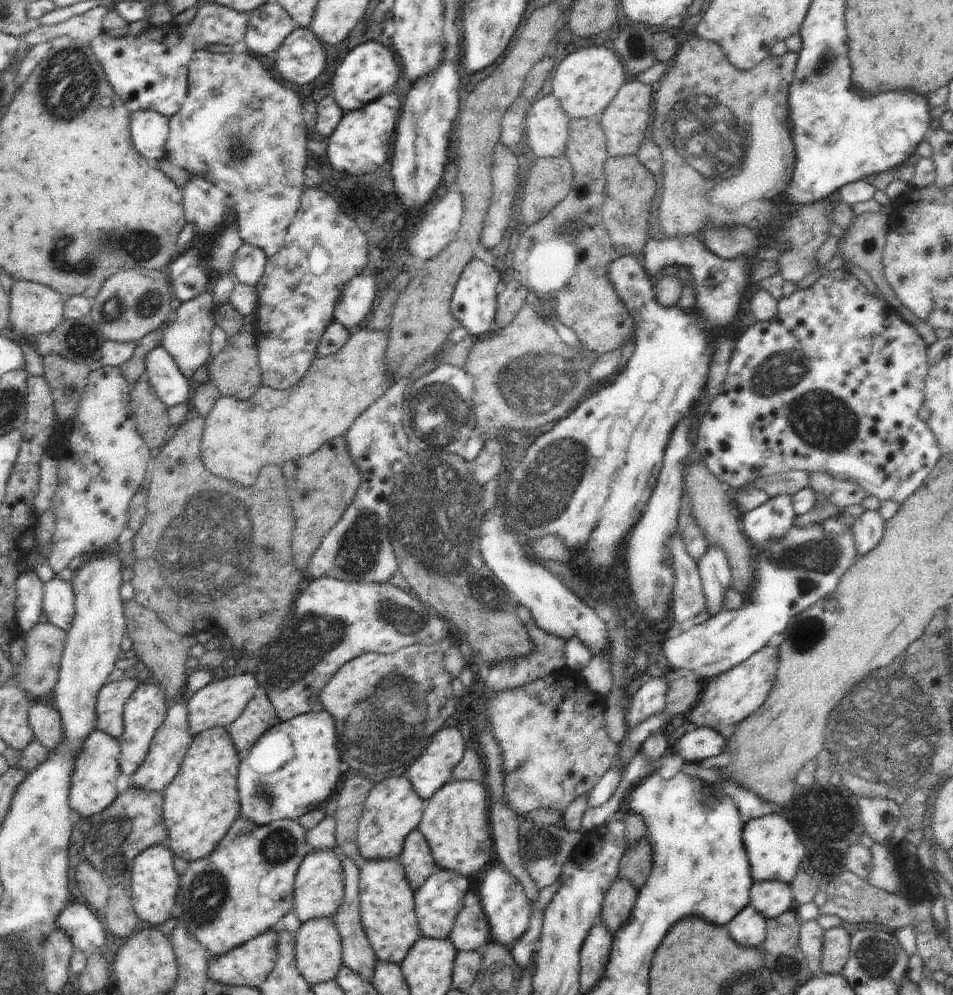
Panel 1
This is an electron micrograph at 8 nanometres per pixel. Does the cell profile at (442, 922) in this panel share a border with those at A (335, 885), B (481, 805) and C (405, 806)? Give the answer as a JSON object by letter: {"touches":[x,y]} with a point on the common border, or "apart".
{"A":"apart","B":{"touches":[452,870]},"C":"apart"}

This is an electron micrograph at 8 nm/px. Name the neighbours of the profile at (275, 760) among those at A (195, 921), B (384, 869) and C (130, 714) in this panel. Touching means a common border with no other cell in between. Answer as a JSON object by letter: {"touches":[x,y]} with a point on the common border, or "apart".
{"A":{"touches":[267,823]},"B":"apart","C":"apart"}

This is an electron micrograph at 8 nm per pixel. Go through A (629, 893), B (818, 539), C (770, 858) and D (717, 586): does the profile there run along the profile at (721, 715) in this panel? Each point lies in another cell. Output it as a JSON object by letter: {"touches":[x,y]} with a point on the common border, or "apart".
{"A":"apart","B":{"touches":[738,664]},"C":"apart","D":"apart"}

